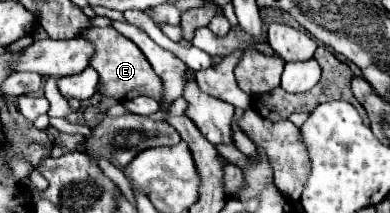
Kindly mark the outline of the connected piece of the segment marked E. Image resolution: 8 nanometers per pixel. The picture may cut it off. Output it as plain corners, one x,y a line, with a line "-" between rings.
90,27
86,33
82,33
82,37
94,45
94,57
90,57
90,65
100,75
104,97
112,97
116,101
128,101
138,95
146,95
156,101
162,99
160,77
154,73
154,69
150,69
150,63
146,57
142,57
140,49
132,41
126,41
126,37
112,27

